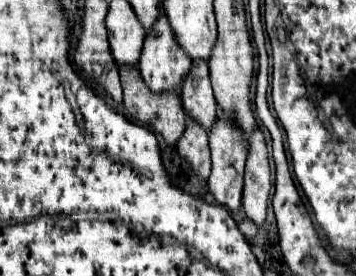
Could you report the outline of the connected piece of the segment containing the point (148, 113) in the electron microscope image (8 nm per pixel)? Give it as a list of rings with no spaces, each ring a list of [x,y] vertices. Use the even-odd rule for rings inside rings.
[[[138,67],[120,69],[120,79],[122,79],[122,87],[124,87],[126,113],[134,121],[148,125],[150,129],[156,129],[168,145],[176,145],[176,141],[182,137],[182,133],[186,129],[186,111],[182,109],[180,93],[150,93],[150,89],[146,89],[146,83],[142,81],[142,75],[138,73]]]

